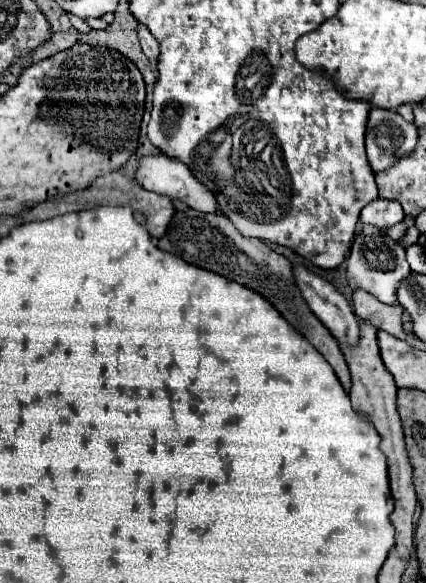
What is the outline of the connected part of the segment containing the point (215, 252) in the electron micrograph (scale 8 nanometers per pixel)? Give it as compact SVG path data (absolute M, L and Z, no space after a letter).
M187 209L187 211L177 211L167 227L167 233L159 239L157 243L159 249L163 251L169 251L177 257L181 257L183 261L195 265L195 267L201 267L201 269L207 269L207 271L213 271L217 275L223 275L239 285L245 285L247 289L263 295L285 319L287 323L297 331L301 333L307 341L311 339L309 335L311 333L317 333L317 335L323 335L321 339L325 337L331 337L331 339L325 339L325 343L321 343L321 349L317 349L325 361L333 367L337 379L345 379L345 375L349 377L349 385L345 387L351 389L351 375L349 375L349 367L345 363L345 357L343 357L343 351L339 347L339 343L335 341L335 337L331 335L331 331L313 315L313 311L309 309L309 305L305 303L305 299L301 297L301 291L299 287L295 285L295 275L291 271L291 263L283 257L283 255L277 255L275 251L271 251L263 241L259 239L249 239L249 237L243 237L233 225L231 221L227 221L227 217L219 215L219 213L199 213L195 209Z

